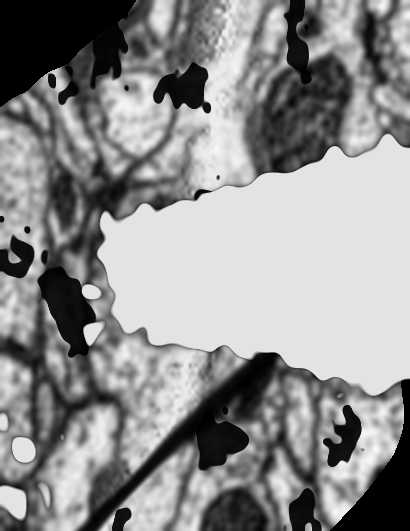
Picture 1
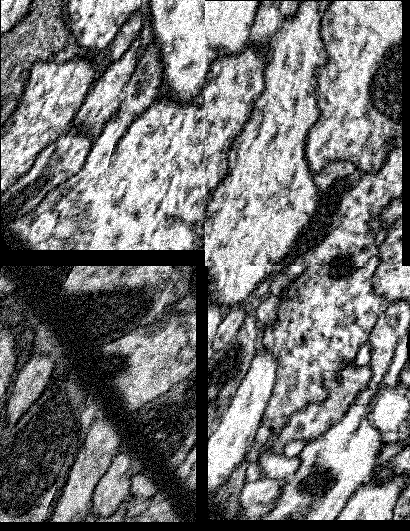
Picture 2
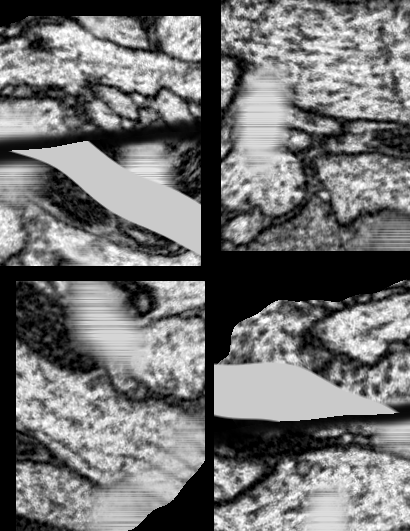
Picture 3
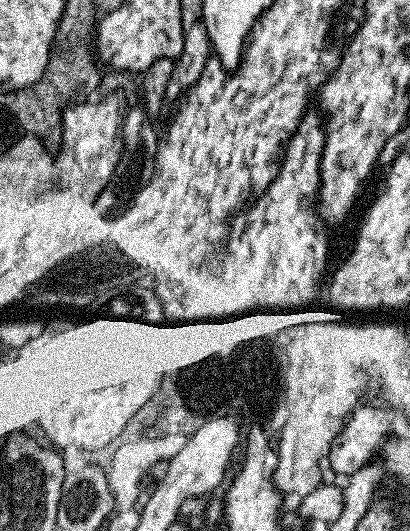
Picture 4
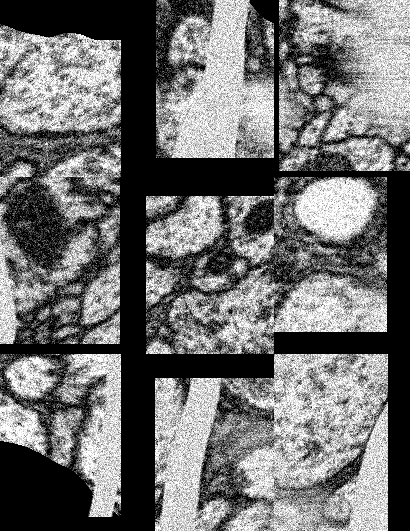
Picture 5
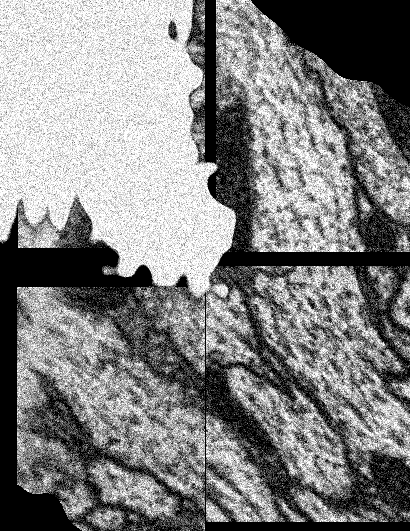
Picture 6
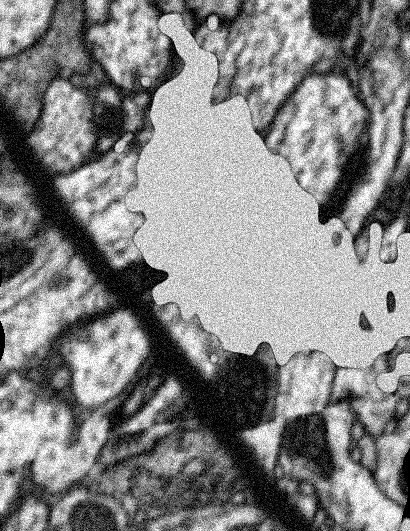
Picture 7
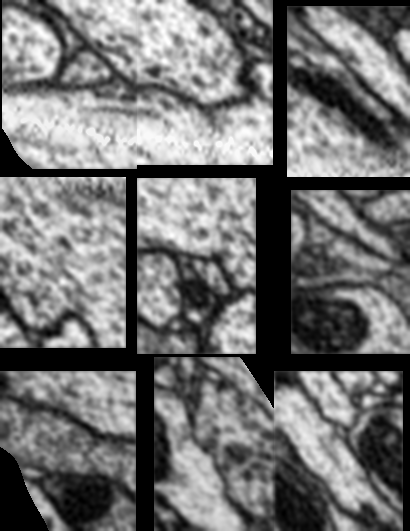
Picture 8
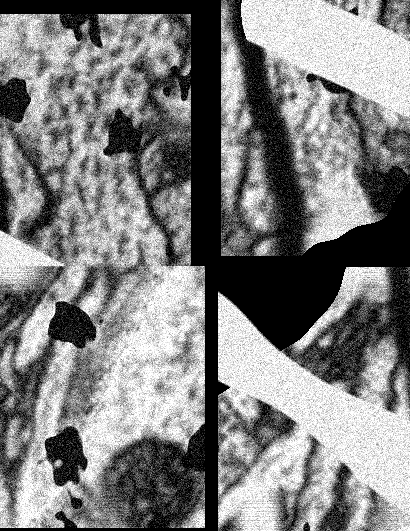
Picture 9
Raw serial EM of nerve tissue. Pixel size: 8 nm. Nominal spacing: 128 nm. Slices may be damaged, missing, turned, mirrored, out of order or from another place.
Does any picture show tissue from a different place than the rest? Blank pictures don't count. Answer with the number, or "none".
5

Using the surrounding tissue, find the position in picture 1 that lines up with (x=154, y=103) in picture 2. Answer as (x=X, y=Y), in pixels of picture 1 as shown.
(x=91, y=405)

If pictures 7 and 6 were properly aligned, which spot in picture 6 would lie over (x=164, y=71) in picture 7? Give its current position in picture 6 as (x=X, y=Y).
(x=397, y=328)

